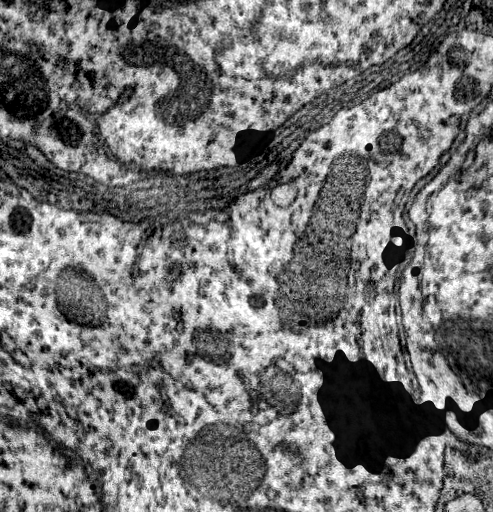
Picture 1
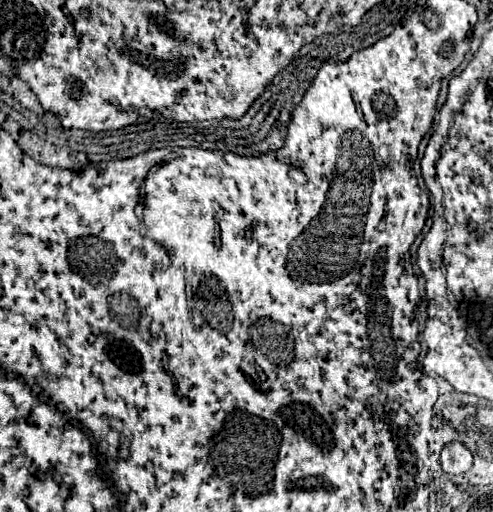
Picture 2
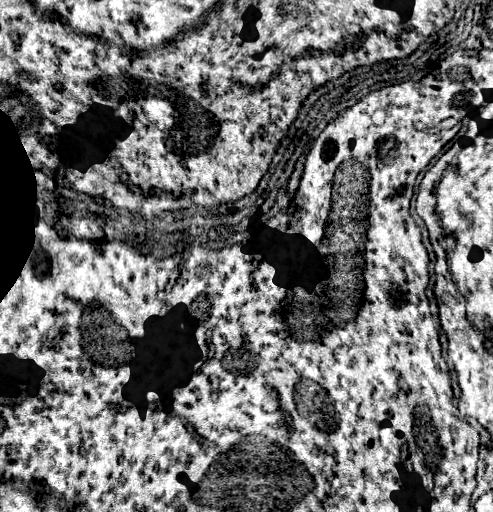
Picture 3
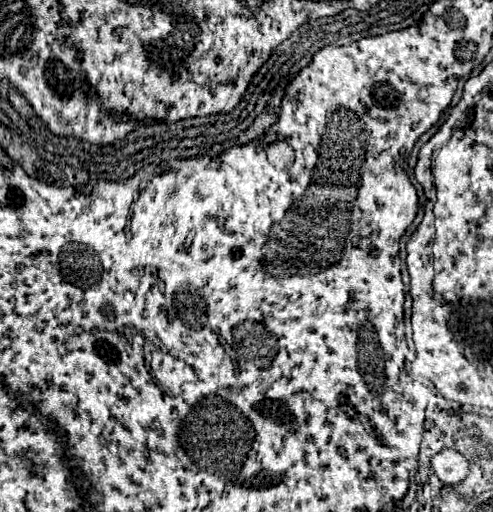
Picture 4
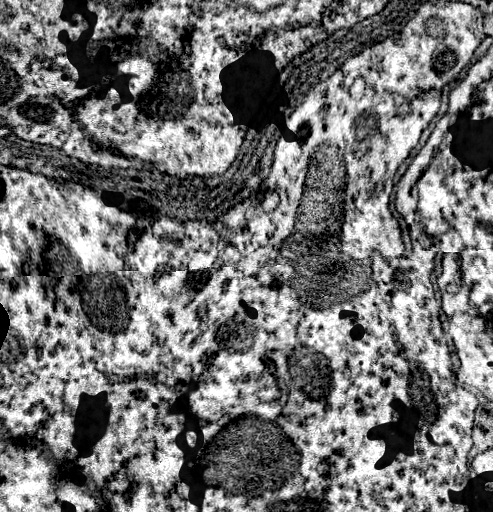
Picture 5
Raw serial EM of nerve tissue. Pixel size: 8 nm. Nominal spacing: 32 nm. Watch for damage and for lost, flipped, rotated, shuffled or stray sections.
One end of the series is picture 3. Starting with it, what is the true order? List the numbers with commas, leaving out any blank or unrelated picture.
3, 5, 1, 4, 2

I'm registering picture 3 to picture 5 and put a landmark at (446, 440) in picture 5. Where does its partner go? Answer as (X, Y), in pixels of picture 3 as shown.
(449, 480)

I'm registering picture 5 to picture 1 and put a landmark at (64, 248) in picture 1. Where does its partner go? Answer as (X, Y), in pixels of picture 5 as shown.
(42, 215)

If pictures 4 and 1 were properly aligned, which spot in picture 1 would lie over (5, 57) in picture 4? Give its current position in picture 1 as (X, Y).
(19, 118)

